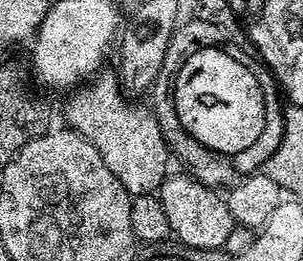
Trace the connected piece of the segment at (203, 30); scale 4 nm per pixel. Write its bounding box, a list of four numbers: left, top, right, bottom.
[152,16,236,188]

